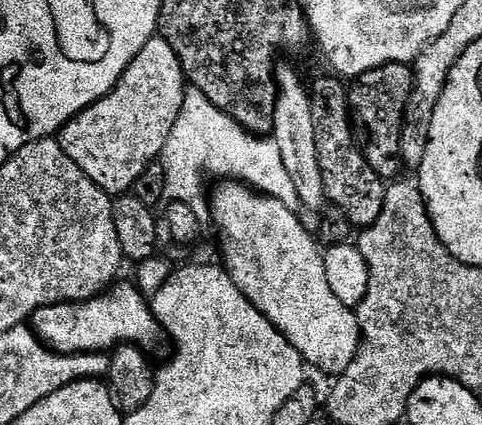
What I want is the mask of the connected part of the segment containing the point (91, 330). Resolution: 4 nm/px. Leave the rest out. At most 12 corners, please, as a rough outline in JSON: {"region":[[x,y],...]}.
{"region":[[131,281],[42,307],[29,323],[60,355],[167,347]]}

